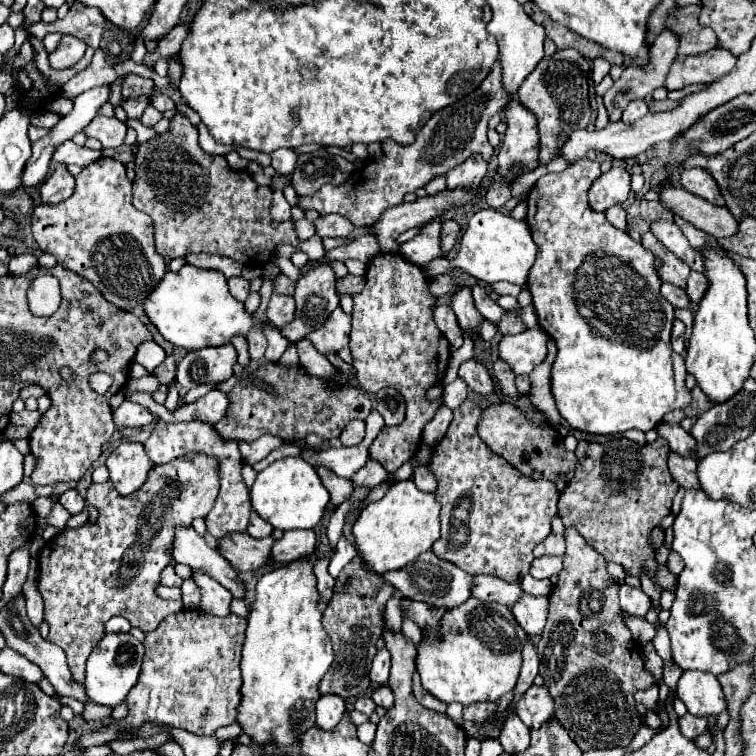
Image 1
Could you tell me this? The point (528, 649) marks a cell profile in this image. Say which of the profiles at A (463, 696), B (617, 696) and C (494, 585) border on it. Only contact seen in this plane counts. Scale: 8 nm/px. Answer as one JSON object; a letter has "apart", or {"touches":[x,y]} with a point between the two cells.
{"A":{"touches":[521,662]},"B":{"touches":[538,659]},"C":"apart"}

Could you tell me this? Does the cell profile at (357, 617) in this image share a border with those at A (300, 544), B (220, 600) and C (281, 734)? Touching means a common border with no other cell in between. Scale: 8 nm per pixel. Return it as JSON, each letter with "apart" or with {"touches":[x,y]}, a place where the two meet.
{"A":"apart","B":"apart","C":{"touches":[332,653]}}

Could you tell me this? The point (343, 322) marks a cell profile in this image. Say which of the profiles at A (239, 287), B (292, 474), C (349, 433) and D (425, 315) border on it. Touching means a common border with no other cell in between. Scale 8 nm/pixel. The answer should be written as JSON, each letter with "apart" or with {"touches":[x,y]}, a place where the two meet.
{"A":"apart","B":"apart","C":"apart","D":{"touches":[350,330]}}

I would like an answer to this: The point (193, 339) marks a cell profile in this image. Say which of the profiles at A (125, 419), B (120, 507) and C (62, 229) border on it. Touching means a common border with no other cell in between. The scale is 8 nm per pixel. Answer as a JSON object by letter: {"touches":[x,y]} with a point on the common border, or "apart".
{"A":"apart","B":"apart","C":{"touches":[154,286]}}

